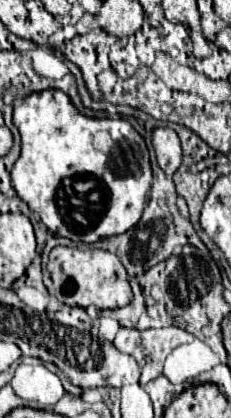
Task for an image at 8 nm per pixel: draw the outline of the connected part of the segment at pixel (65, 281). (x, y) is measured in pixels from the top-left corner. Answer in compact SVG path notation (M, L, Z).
M56 246L50 252L48 270L50 270L52 282L54 282L54 294L62 304L80 306L80 308L94 304L98 310L122 308L126 304L130 304L132 290L130 290L126 268L118 260L118 256L108 250Z

